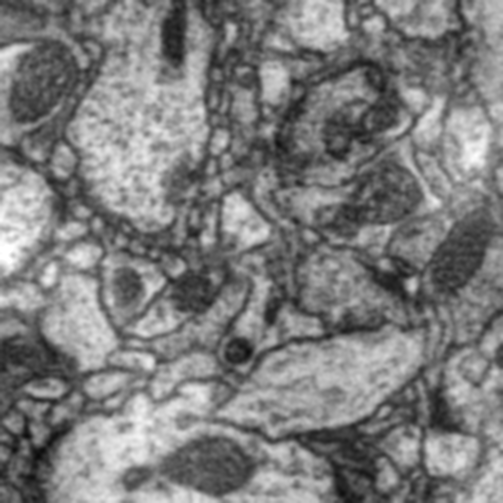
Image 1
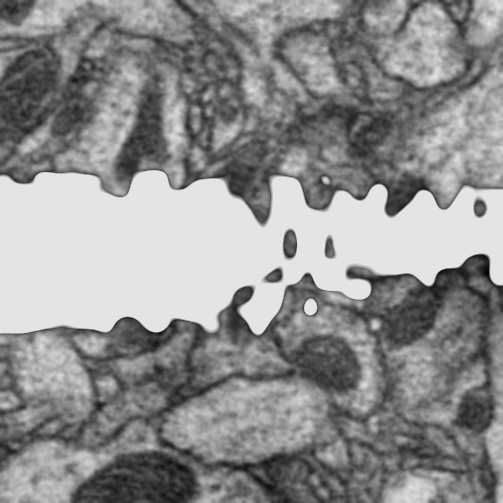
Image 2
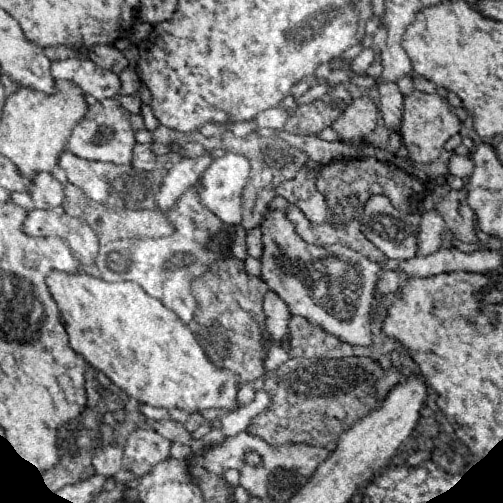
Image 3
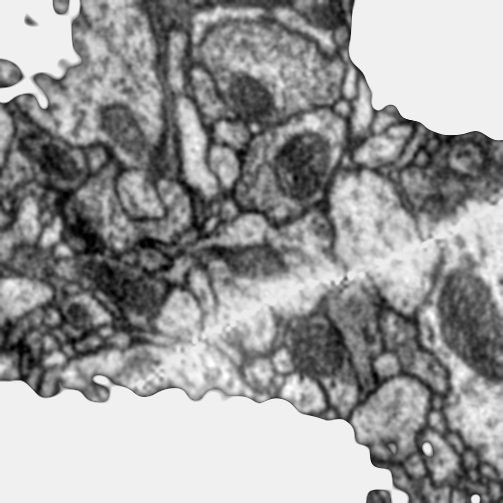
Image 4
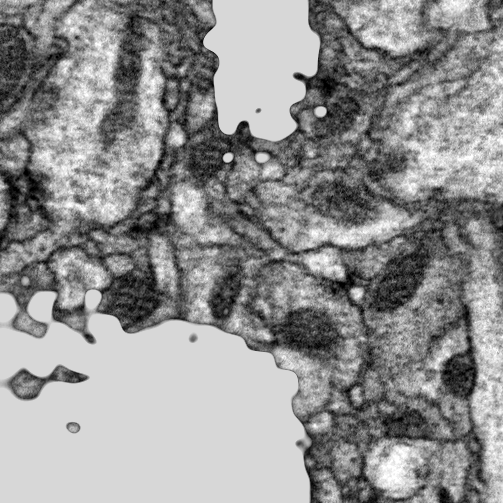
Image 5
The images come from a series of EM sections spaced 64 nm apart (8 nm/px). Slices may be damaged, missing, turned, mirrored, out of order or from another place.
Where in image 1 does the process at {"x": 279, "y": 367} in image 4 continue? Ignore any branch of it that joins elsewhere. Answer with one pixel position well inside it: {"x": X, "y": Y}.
{"x": 175, "y": 267}

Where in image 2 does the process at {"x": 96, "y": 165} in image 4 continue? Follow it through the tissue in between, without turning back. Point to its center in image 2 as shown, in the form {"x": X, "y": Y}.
{"x": 383, "y": 172}

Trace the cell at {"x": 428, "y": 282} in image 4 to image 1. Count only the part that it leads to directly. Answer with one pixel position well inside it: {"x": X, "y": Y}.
{"x": 309, "y": 387}

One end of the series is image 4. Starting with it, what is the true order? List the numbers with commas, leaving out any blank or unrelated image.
4, 2, 5, 3, 1

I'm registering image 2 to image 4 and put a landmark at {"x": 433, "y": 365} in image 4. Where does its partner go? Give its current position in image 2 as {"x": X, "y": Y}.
{"x": 102, "y": 437}

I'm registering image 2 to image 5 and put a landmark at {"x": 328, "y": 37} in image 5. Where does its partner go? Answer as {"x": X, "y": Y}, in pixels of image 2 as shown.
{"x": 353, "y": 66}

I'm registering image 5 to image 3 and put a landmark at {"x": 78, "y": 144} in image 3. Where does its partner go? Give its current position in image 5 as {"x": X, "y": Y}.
{"x": 68, "y": 304}

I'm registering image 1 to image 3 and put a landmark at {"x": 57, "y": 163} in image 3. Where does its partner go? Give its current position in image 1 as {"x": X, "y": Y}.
{"x": 123, "y": 338}

